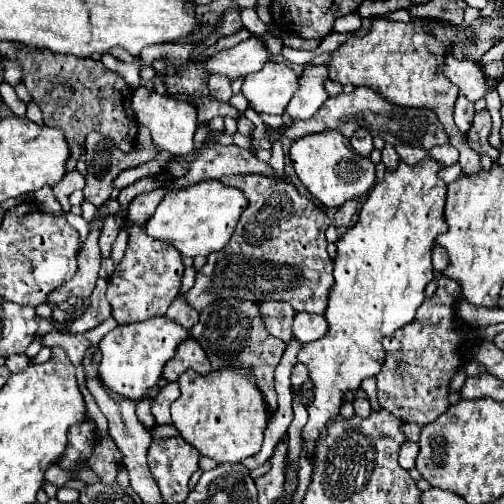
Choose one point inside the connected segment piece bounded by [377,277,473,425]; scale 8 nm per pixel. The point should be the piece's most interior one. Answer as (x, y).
(412, 384)

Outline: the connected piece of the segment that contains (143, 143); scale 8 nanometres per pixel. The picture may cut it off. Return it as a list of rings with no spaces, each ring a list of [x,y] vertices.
[[[141,127],[139,147],[133,149],[133,151],[129,151],[129,153],[119,151],[119,149],[117,149],[111,141],[107,141],[103,135],[99,135],[97,131],[91,131],[91,133],[87,135],[87,139],[85,139],[85,159],[87,159],[87,185],[85,185],[85,189],[83,189],[85,201],[93,203],[95,207],[103,205],[103,203],[109,199],[111,191],[113,191],[113,179],[115,179],[121,171],[131,169],[131,167],[137,167],[137,165],[143,165],[143,163],[149,163],[149,161],[153,161],[155,157],[157,157],[157,151],[155,151],[155,147],[153,147],[153,143],[151,143],[151,137],[149,137],[149,133],[147,133],[145,127]]]

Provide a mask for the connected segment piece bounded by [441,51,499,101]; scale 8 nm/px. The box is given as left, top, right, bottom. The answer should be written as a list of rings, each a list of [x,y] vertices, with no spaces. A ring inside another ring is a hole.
[[[451,51],[445,53],[445,59],[443,59],[443,75],[459,87],[459,91],[469,99],[469,101],[477,101],[481,99],[489,85],[497,85],[499,81],[491,79],[491,81],[485,81],[479,67],[471,61],[471,59],[455,59],[455,55]]]

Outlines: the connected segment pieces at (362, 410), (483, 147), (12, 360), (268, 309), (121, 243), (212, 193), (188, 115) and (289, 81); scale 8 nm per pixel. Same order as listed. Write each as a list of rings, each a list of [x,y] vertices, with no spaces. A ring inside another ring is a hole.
[[[359,389],[357,393],[357,399],[355,399],[355,403],[353,403],[353,407],[355,407],[355,413],[359,415],[359,417],[367,417],[367,415],[371,415],[371,405],[369,405],[369,399],[367,399],[367,395],[365,395],[365,391],[363,389]]]
[[[483,109],[483,111],[479,111],[479,113],[475,115],[473,125],[471,125],[471,129],[467,131],[465,139],[467,139],[469,147],[471,147],[477,155],[489,155],[493,161],[497,161],[497,159],[499,159],[499,151],[493,149],[493,147],[487,143],[487,135],[489,135],[491,128],[491,115],[487,109]]]
[[[13,355],[13,357],[7,357],[7,367],[13,371],[13,373],[19,373],[23,369],[27,369],[31,365],[31,359],[27,355]]]
[[[263,301],[263,303],[259,303],[259,313],[261,313],[261,319],[265,321],[267,331],[273,337],[279,337],[285,343],[289,343],[293,339],[291,321],[293,321],[295,311],[293,311],[293,307],[289,303]]]
[[[121,229],[117,241],[113,243],[113,249],[111,249],[111,259],[113,259],[113,263],[119,263],[119,261],[123,259],[123,255],[125,255],[125,247],[127,247],[127,231]]]
[[[199,181],[197,185],[167,193],[159,203],[153,217],[147,221],[147,233],[155,239],[175,245],[181,255],[197,257],[221,251],[239,221],[239,215],[247,209],[247,197],[235,187],[225,187],[221,181]]]
[[[139,87],[133,95],[131,101],[135,113],[137,113],[137,123],[145,125],[151,131],[153,143],[163,149],[169,151],[173,157],[189,157],[195,149],[193,143],[193,135],[197,131],[197,109],[191,103],[185,101],[177,101],[171,97],[163,97],[157,91],[149,91],[145,87]]]
[[[267,61],[261,71],[245,77],[241,91],[257,113],[281,115],[297,91],[297,75],[283,63]]]

